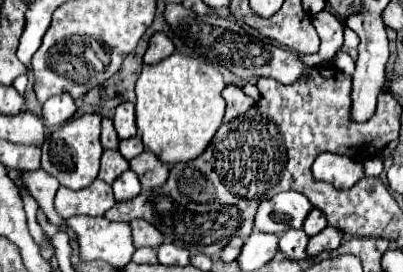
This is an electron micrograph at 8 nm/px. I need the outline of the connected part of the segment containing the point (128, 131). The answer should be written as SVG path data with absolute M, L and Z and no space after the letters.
M120 103L114 111L114 127L120 139L128 139L136 135L136 115L134 103Z

